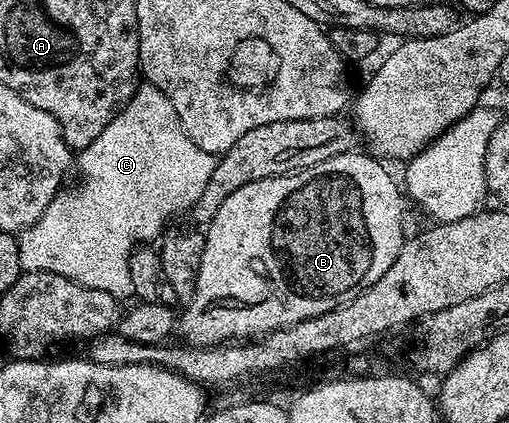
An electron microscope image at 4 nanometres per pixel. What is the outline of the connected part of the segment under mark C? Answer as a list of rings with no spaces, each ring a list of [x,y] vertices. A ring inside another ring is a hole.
[[[143,81],[112,124],[77,155],[76,170],[82,173],[82,183],[75,190],[66,188],[59,192],[48,208],[44,208],[40,220],[17,235],[23,271],[52,272],[80,286],[108,292],[119,300],[130,298],[133,295],[128,270],[131,252],[139,244],[153,243],[153,238],[157,239],[171,225],[170,218],[190,211],[208,185],[215,161],[215,155],[204,152],[204,148],[196,148],[196,144],[188,140],[176,116],[176,108],[168,104],[168,96],[151,82]]]

